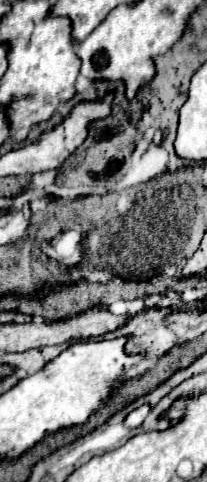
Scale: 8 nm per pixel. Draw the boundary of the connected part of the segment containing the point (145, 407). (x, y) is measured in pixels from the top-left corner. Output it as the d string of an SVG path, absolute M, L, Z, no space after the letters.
M142 404L142 406L134 408L132 412L128 412L122 424L124 424L126 428L138 428L138 426L144 422L144 418L148 416L148 412L150 412L150 404Z

